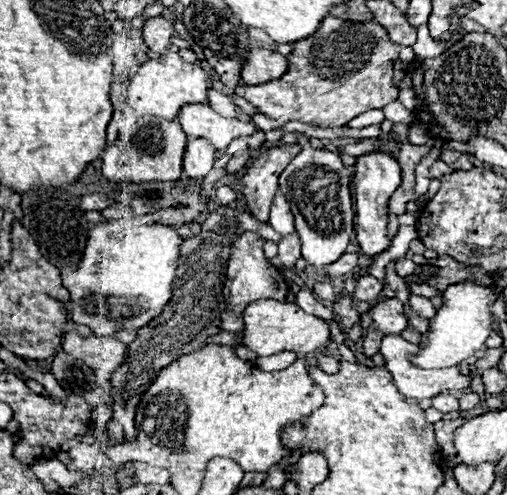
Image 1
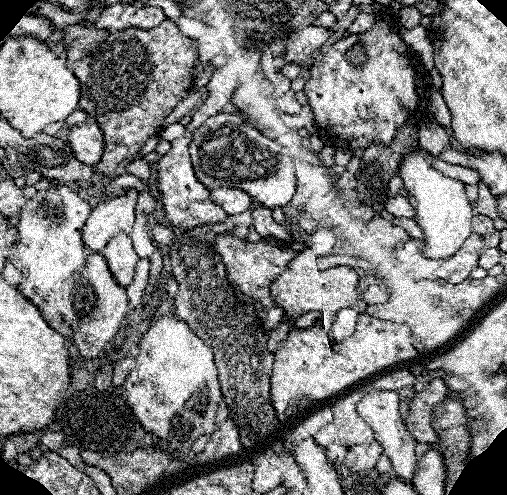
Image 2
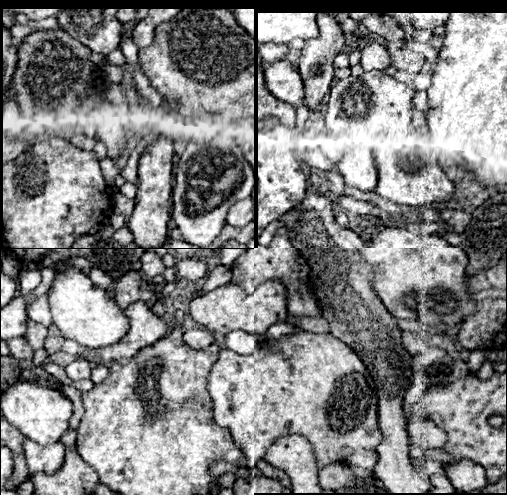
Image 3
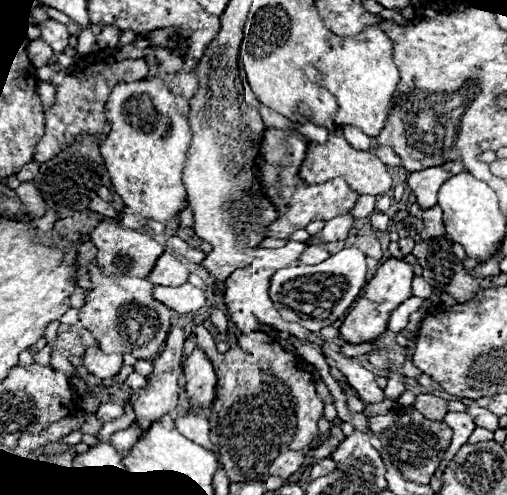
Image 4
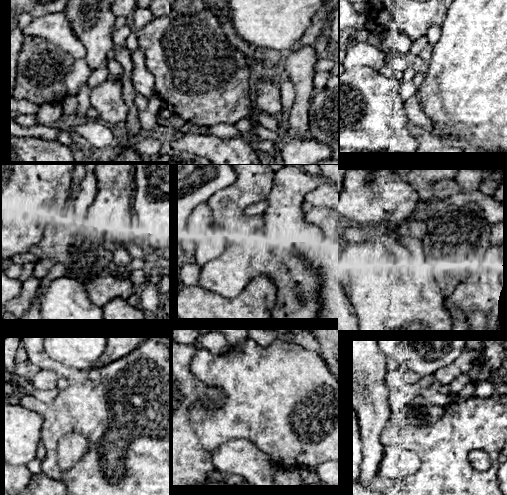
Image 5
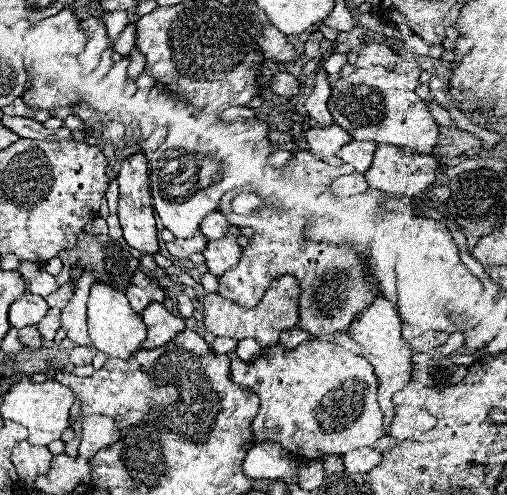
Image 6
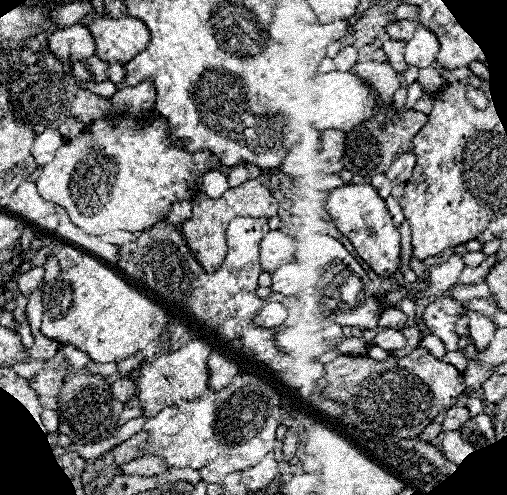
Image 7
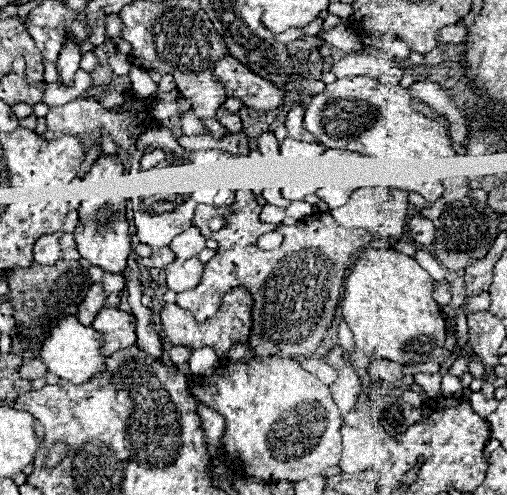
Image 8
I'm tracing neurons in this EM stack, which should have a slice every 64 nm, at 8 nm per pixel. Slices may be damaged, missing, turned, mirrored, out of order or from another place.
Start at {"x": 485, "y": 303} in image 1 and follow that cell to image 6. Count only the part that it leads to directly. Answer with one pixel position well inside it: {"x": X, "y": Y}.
{"x": 114, "y": 327}

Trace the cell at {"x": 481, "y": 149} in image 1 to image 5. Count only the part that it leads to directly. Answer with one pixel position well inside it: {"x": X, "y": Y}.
{"x": 47, "y": 114}

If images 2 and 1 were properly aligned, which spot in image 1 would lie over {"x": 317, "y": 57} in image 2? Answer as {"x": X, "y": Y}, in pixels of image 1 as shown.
{"x": 479, "y": 169}

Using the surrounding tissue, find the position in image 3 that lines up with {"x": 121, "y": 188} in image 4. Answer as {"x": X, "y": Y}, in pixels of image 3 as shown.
{"x": 444, "y": 246}

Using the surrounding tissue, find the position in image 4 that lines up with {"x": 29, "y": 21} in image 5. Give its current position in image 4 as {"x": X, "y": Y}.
{"x": 417, "y": 493}

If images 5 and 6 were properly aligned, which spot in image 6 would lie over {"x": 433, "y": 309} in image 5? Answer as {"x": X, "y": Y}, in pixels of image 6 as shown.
{"x": 459, "y": 274}

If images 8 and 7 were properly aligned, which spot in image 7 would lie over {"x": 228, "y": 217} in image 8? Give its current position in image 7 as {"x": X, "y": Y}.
{"x": 267, "y": 326}

